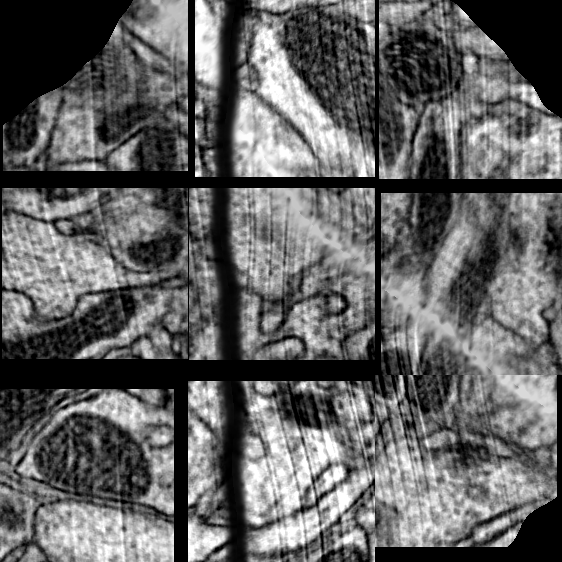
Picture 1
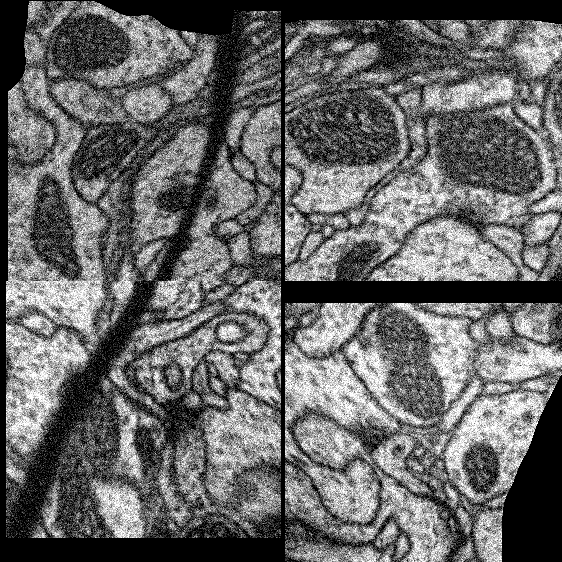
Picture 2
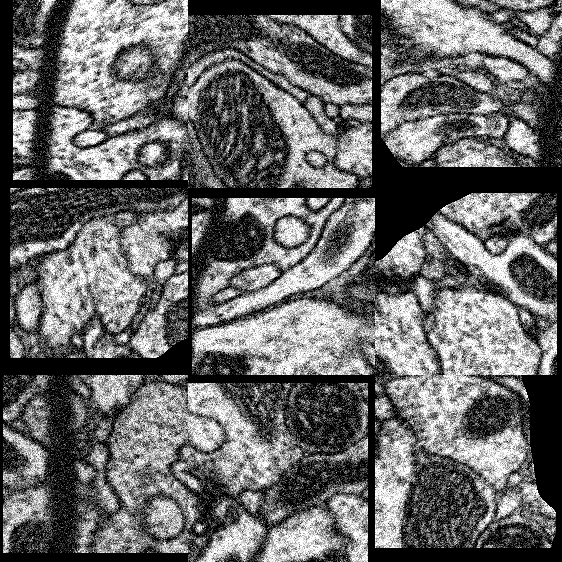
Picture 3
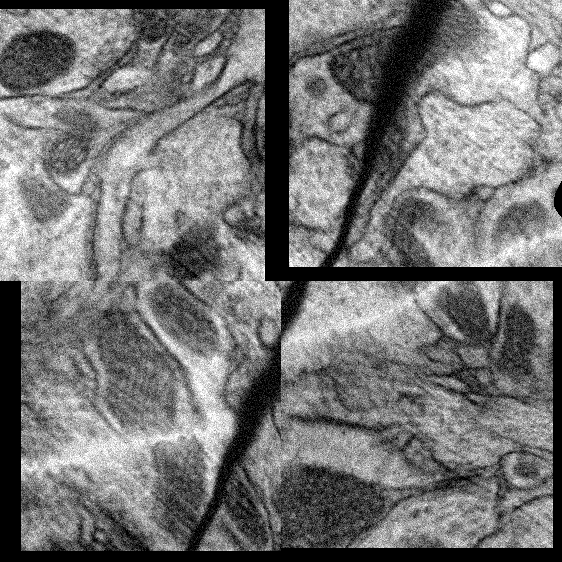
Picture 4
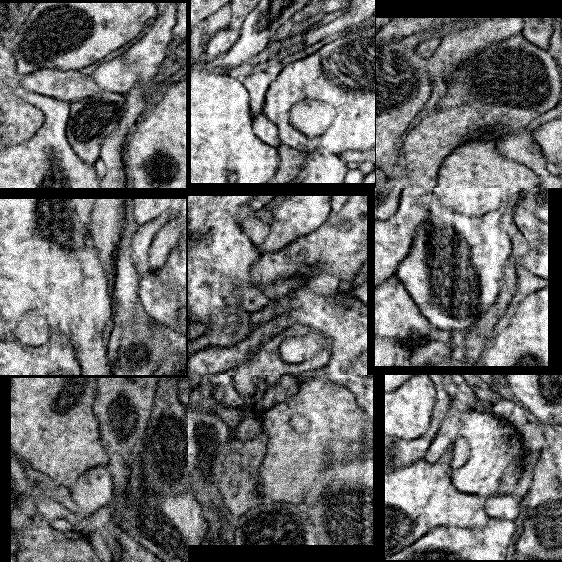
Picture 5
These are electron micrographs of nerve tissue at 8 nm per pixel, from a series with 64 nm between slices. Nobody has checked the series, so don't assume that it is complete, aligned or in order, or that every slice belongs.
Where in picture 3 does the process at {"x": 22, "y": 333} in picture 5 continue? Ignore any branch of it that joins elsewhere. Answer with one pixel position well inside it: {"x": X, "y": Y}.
{"x": 28, "y": 306}

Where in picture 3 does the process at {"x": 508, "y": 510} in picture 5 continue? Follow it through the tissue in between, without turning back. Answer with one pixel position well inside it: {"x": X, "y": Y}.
{"x": 383, "y": 408}

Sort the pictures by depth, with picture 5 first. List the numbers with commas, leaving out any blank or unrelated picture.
5, 2, 3, 4, 1

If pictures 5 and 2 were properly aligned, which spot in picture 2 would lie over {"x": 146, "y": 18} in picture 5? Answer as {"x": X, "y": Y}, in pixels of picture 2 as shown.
{"x": 180, "y": 58}

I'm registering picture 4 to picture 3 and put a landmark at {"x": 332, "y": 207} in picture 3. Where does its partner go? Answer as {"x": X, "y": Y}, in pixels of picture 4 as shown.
{"x": 228, "y": 320}

